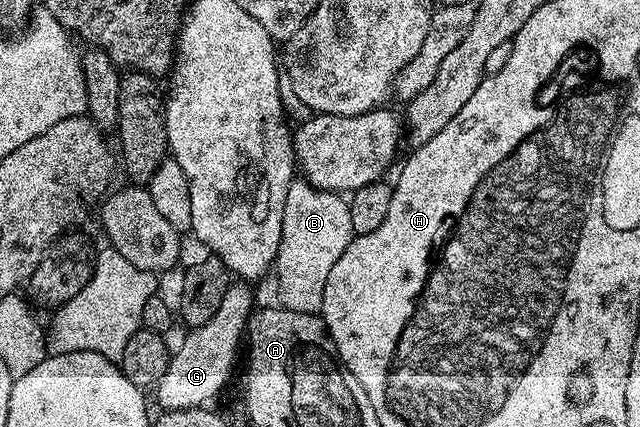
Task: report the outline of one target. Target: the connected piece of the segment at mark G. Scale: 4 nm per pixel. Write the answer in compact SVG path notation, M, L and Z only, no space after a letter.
M231 283L216 315L212 315L208 323L190 329L182 346L173 350L168 371L156 386L163 410L205 406L225 387L238 357L238 344L241 341L243 344L250 314L255 308L254 293L250 289L253 288L246 283Z

